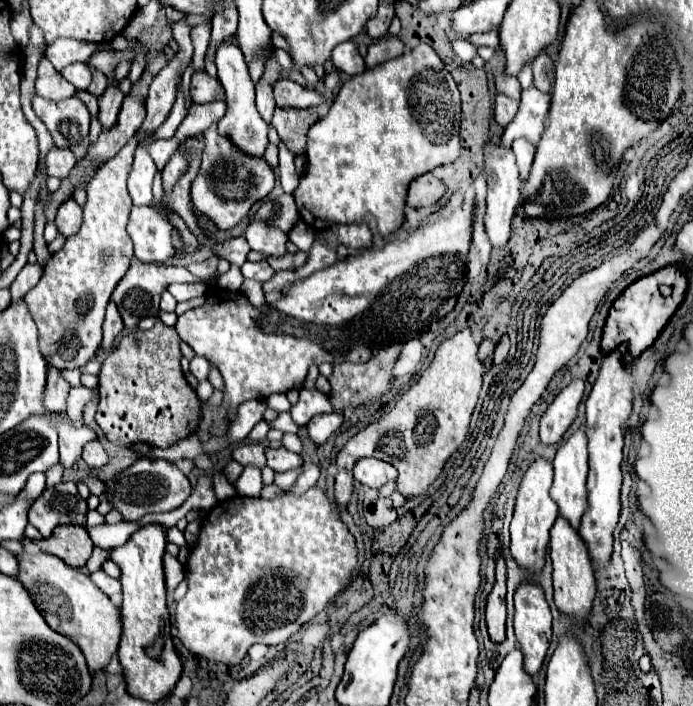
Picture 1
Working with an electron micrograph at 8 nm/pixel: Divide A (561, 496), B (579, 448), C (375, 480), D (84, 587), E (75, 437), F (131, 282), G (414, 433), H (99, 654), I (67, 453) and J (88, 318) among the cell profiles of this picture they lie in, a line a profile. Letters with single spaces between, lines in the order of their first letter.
A B
C
D H
E I
F
G
J

